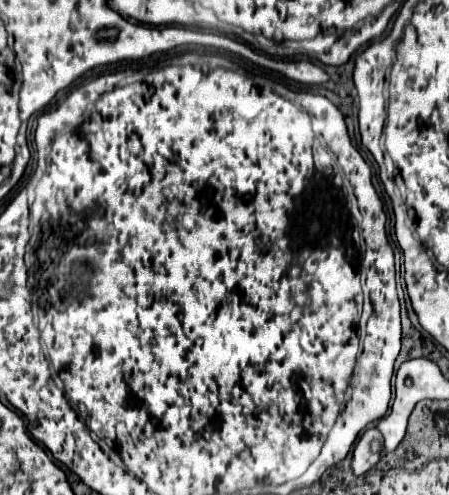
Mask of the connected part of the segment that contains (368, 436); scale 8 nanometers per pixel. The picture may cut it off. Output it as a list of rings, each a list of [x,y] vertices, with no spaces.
[[[375,427],[367,429],[361,435],[361,439],[357,441],[355,449],[353,449],[353,459],[351,459],[351,471],[353,471],[353,475],[367,473],[379,461],[381,447],[383,447],[381,433]]]

